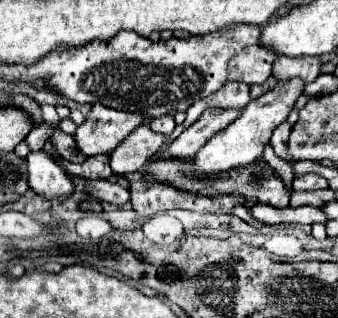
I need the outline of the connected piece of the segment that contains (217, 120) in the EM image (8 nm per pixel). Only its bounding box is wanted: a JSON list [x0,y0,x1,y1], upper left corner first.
[169,109,241,157]

